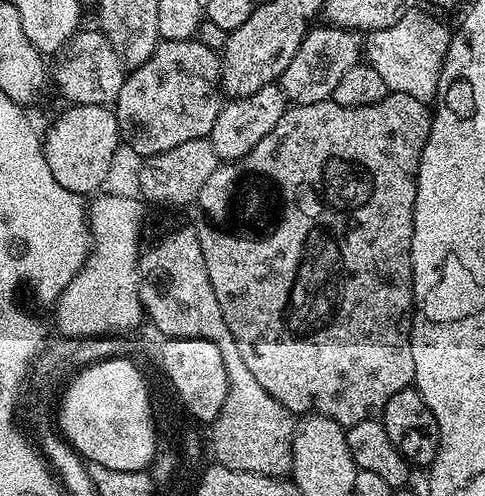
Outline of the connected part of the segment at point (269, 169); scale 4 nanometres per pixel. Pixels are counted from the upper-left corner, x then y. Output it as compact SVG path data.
M390 93L379 103L371 103L367 107L344 109L331 99L310 105L293 105L286 108L283 119L279 119L275 128L251 147L247 156L222 164L211 175L207 193L213 198L206 203L201 221L205 225L213 224L213 229L198 228L197 238L203 247L211 287L215 287L215 299L219 299L219 311L223 311L227 327L231 327L231 335L235 335L243 363L247 363L251 375L255 375L268 393L279 399L279 403L294 415L318 413L346 427L372 421L381 414L387 399L391 399L395 391L403 391L413 385L415 359L411 359L411 335L415 306L411 239L417 172L432 126L430 106L402 93Z

